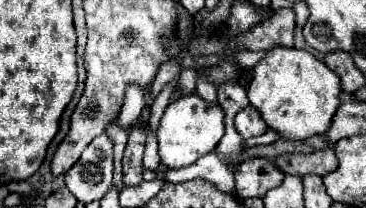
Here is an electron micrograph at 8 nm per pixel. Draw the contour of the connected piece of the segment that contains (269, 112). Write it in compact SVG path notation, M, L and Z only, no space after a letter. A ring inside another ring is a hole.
M275 46L267 50L253 68L247 96L251 106L261 112L267 126L277 130L279 136L309 138L313 134L323 134L329 128L329 122L341 104L341 78L307 50Z

